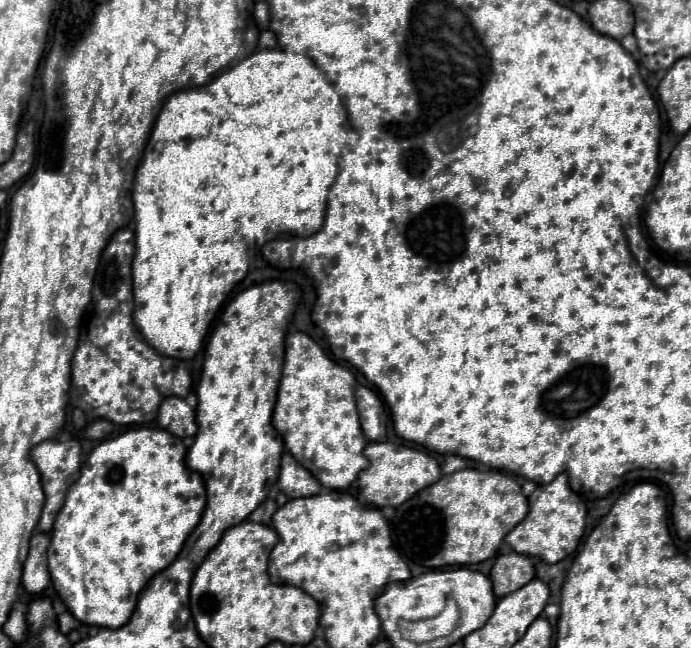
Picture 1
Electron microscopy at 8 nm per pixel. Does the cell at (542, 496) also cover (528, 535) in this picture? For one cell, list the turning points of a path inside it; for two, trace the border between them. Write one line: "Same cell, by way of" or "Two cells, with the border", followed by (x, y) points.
Same cell, by way of (541, 516)

